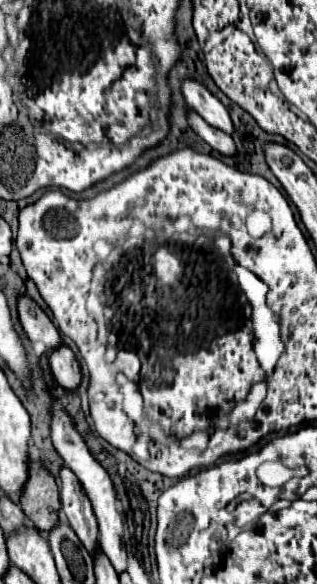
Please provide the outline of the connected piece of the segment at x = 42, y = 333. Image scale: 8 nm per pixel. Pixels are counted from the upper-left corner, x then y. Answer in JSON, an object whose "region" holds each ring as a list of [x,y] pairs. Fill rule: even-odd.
{"region":[[[28,295],[18,299],[18,313],[20,313],[22,327],[24,327],[30,341],[44,343],[48,353],[52,349],[64,345],[58,329],[54,327],[54,323],[48,319],[48,315]]]}

